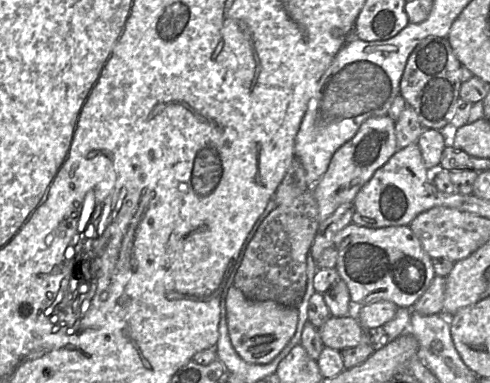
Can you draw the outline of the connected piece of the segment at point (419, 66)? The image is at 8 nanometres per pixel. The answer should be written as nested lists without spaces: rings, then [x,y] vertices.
[[[430,36],[423,39],[410,54],[400,82],[400,95],[413,108],[424,129],[449,128],[462,84],[461,63],[446,38]]]

